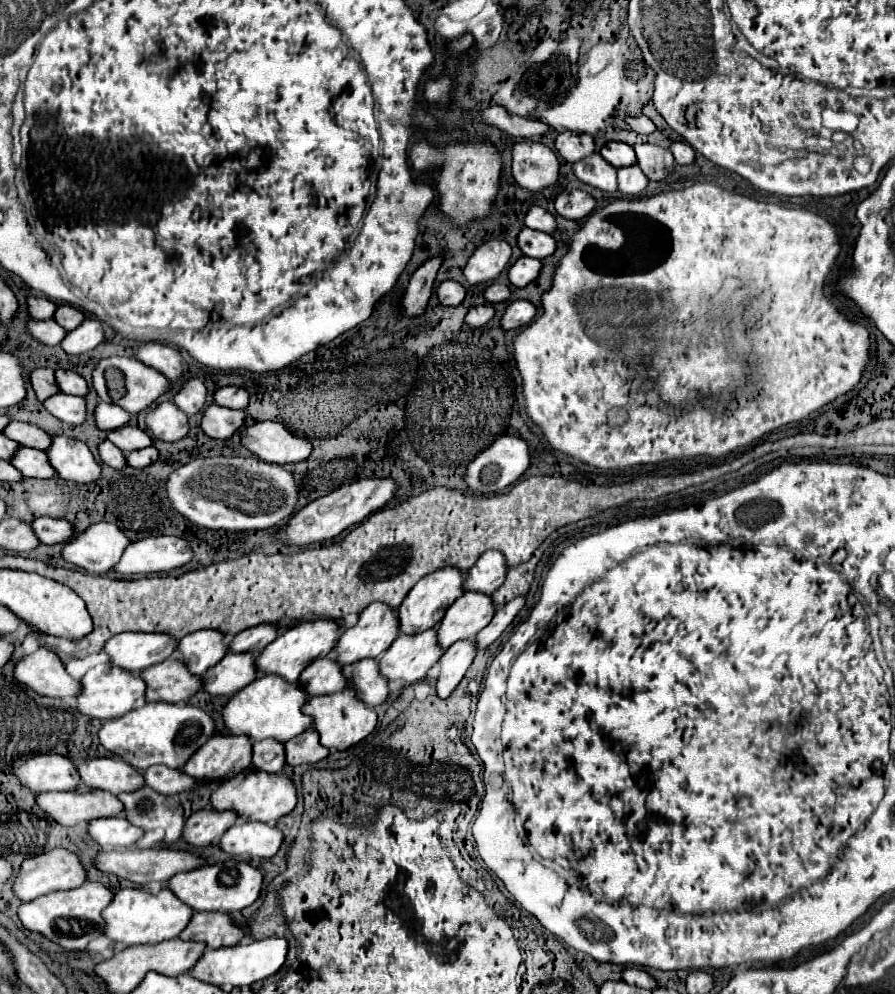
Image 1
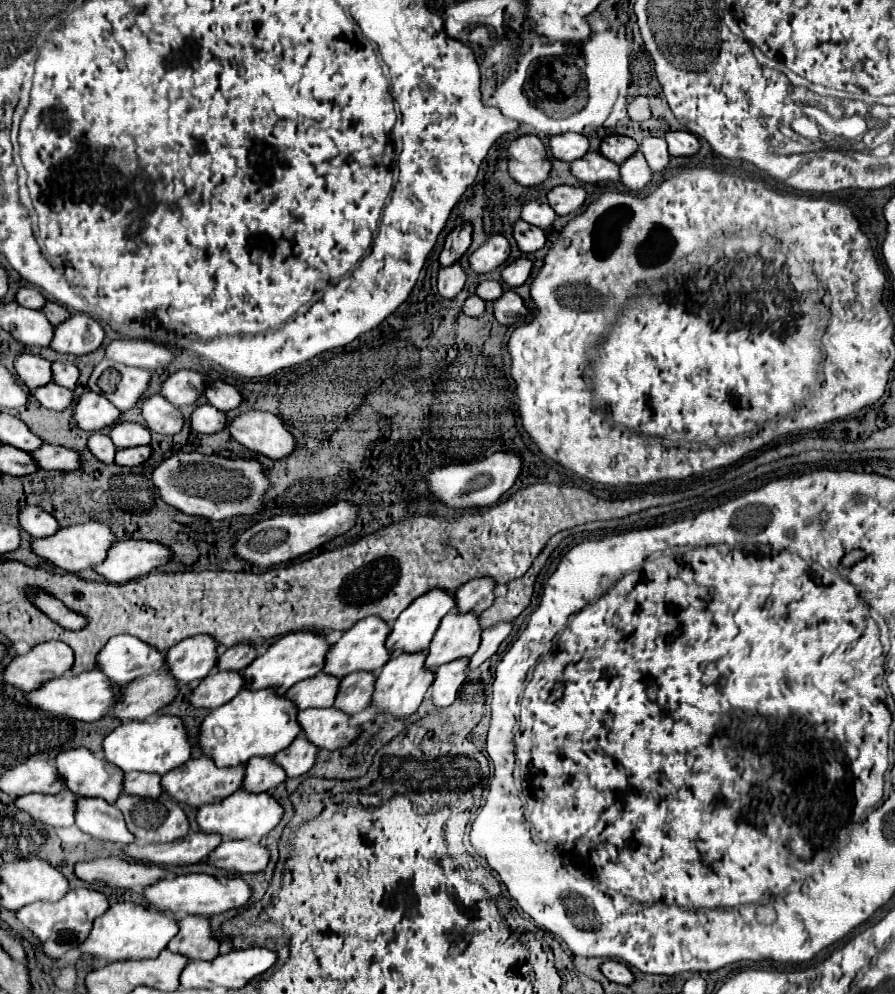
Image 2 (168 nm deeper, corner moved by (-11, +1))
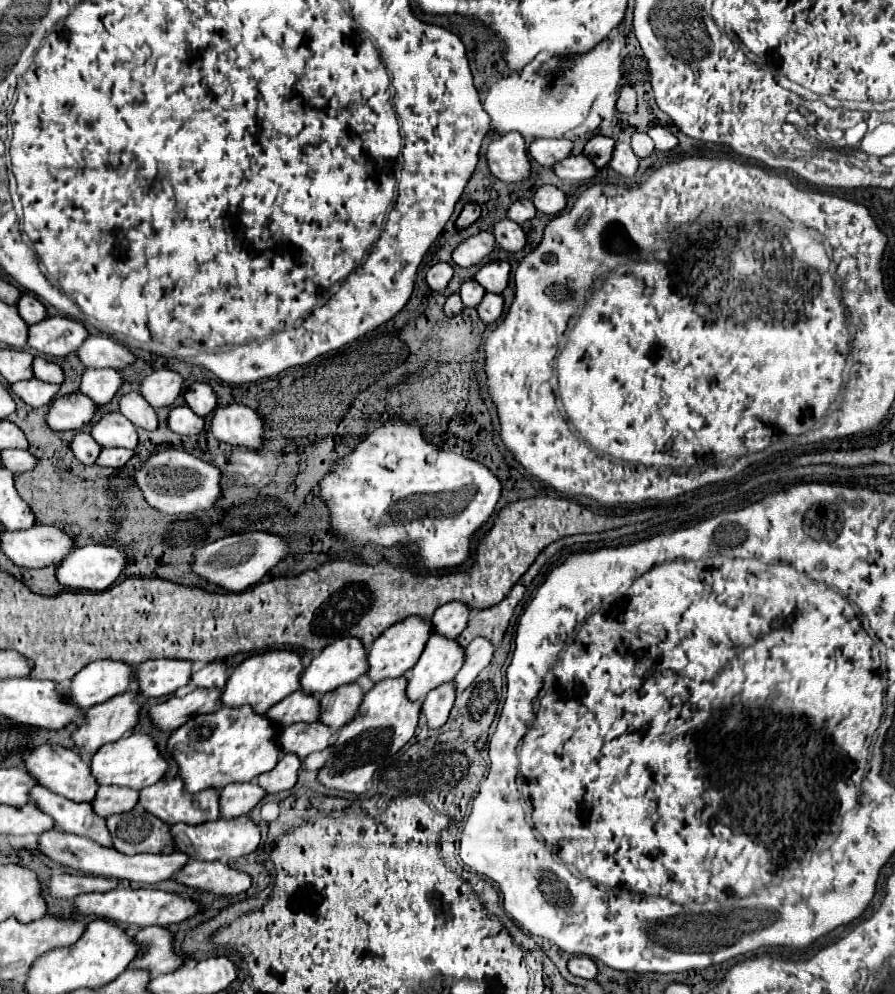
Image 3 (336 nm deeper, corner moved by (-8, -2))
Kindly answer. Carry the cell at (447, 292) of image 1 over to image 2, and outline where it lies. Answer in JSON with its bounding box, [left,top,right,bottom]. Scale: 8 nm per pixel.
[438,262,466,298]

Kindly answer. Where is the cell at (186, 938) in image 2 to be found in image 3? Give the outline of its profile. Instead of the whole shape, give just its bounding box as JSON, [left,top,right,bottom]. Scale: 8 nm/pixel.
[129,927,185,975]

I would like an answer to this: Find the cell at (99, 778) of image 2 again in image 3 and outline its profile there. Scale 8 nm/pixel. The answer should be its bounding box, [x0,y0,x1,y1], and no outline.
[25,745,99,803]

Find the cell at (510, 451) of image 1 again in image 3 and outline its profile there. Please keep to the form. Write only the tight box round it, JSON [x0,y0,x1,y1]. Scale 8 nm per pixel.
[321,419,501,571]

